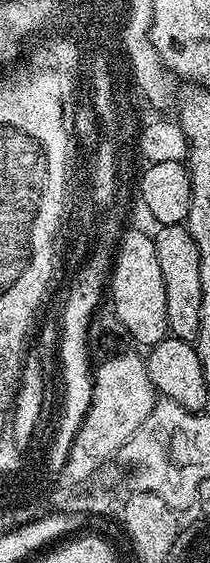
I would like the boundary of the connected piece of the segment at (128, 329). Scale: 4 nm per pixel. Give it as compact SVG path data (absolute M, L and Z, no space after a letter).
M145 228L140 232L130 232L129 236L122 236L120 249L115 257L118 268L112 271L108 281L108 297L113 302L116 315L125 332L134 336L140 344L152 347L160 343L168 335L168 303L164 299L164 275L160 275L160 263L156 259L156 247L153 236Z

